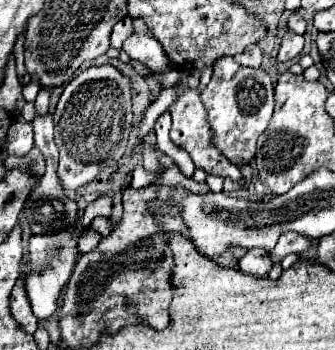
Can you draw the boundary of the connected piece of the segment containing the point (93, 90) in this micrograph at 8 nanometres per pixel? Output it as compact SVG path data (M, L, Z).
M112 64L92 66L64 86L54 112L54 140L60 148L58 176L66 190L88 184L102 168L114 166L124 156L132 132L130 88L130 78Z

